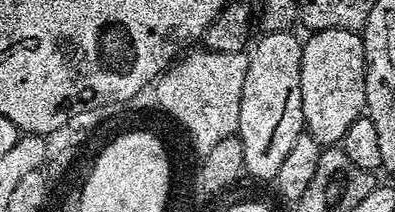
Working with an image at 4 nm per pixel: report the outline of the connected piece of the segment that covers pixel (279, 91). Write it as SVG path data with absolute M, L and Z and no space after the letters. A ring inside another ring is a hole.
M293 32L268 33L259 36L258 46L249 50L250 62L244 78L243 94L240 97L239 125L236 132L243 145L245 172L259 177L262 181L273 182L278 176L284 158L292 148L292 143L304 131L302 123L302 100L300 99L300 63L302 62L302 41L294 38Z

